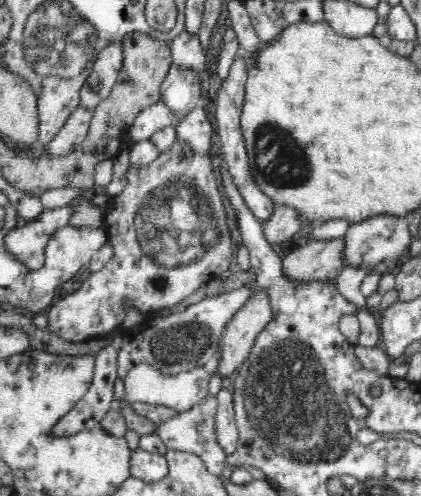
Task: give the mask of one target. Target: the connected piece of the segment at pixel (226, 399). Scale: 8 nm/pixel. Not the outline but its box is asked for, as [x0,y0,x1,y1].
[217,386,238,455]

